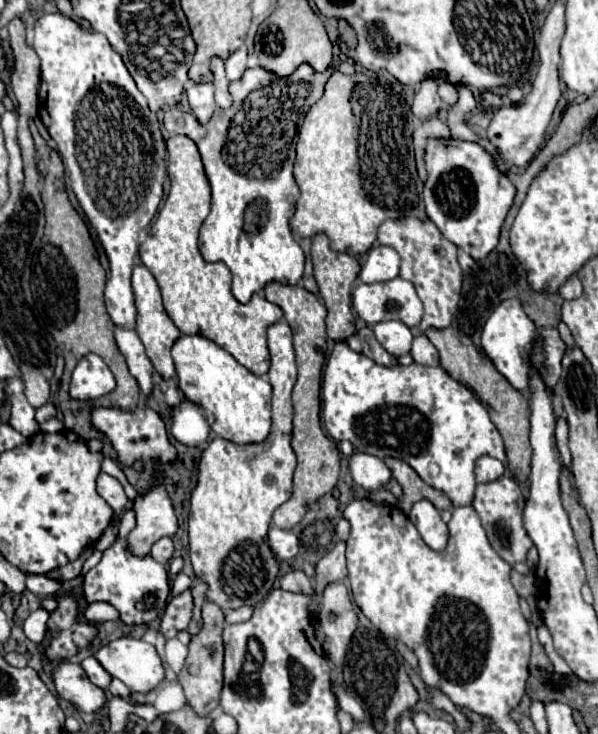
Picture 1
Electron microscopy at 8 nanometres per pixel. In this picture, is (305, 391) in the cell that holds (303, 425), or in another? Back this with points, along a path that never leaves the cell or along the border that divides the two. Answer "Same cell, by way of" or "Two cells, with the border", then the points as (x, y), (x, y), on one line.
Same cell, by way of (309, 408)

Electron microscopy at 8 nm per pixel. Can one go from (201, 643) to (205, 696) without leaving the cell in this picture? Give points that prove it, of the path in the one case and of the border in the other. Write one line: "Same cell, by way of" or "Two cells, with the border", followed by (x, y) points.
Same cell, by way of (204, 670)

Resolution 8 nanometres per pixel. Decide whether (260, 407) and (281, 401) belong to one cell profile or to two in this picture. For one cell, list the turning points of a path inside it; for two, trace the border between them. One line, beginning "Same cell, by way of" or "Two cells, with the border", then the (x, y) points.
Two cells, with the border (216, 436), (238, 445), (260, 444), (267, 439), (271, 431), (271, 399), (273, 391), (266, 377)

